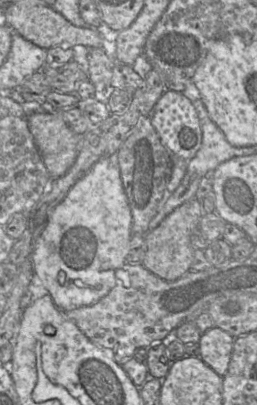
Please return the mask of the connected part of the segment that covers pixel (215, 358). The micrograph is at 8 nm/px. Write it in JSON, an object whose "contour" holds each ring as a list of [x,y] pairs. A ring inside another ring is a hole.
{"contour":[[[217,326],[202,333],[199,339],[200,358],[221,377],[228,371],[234,339]]]}

